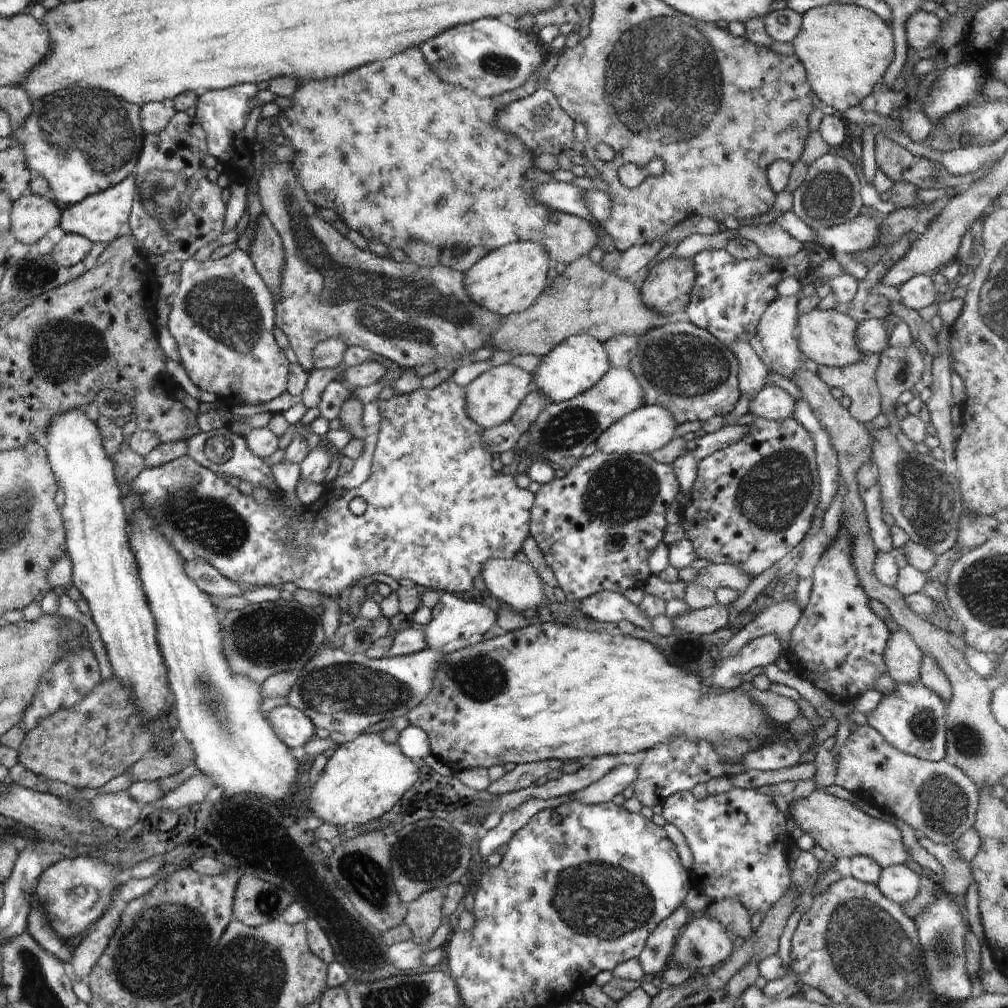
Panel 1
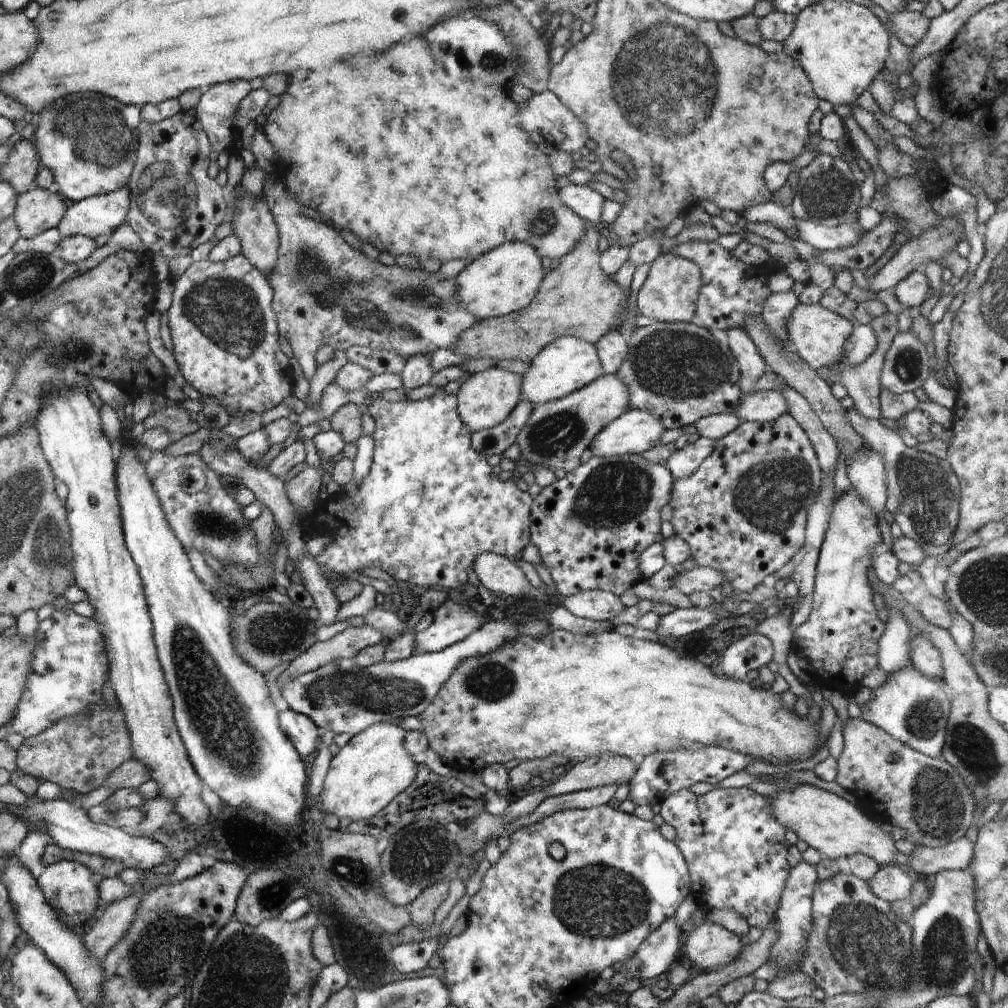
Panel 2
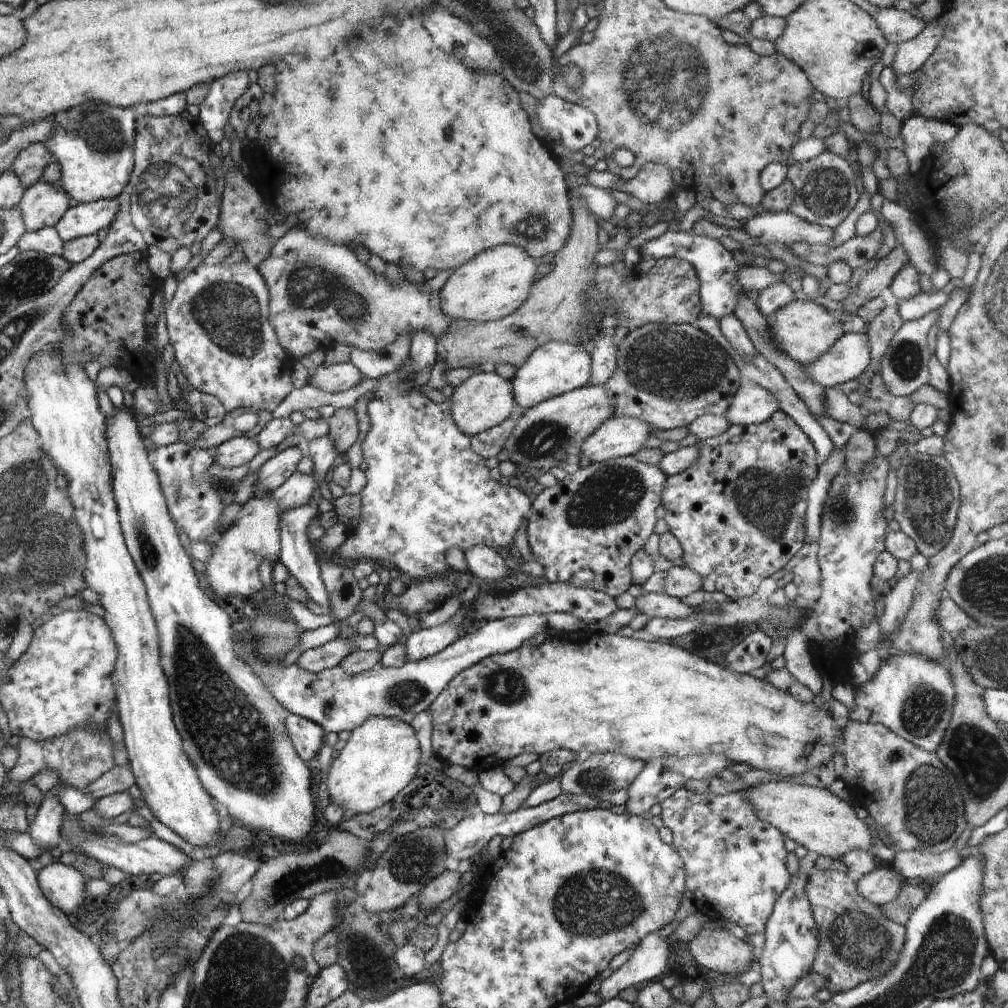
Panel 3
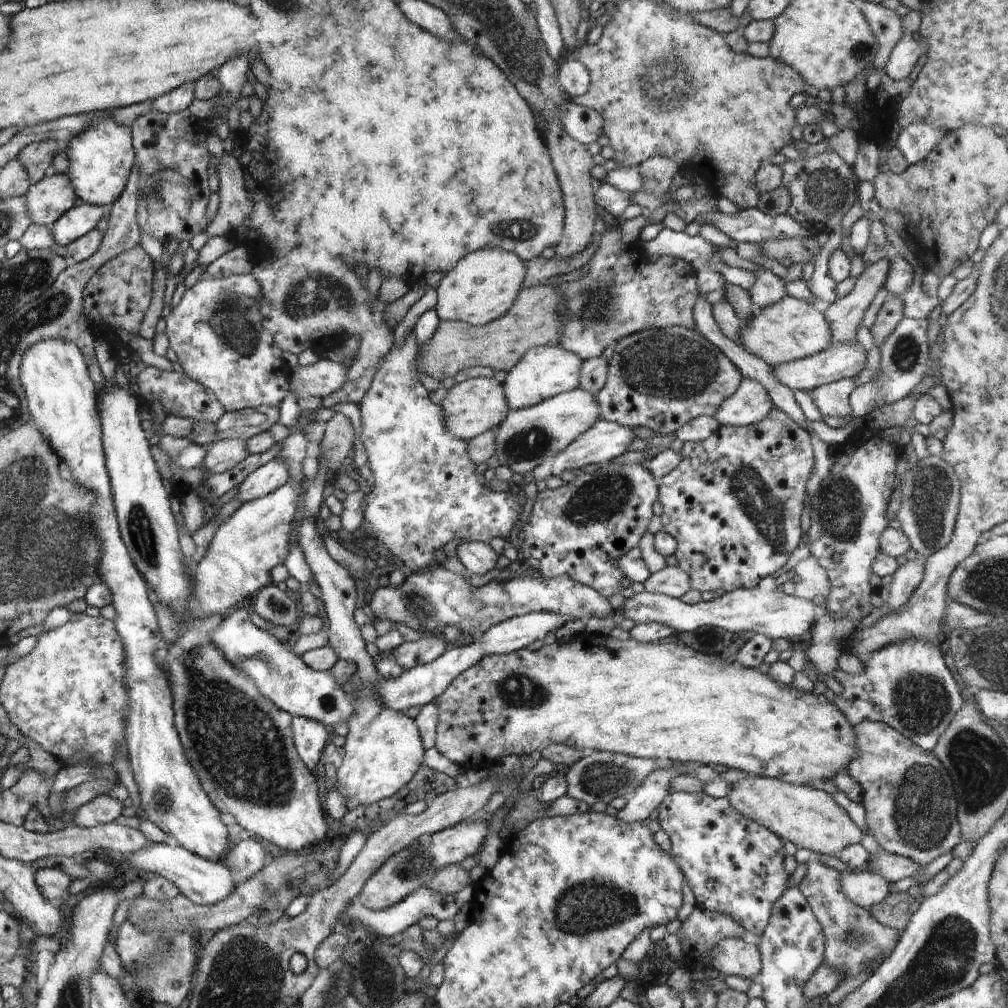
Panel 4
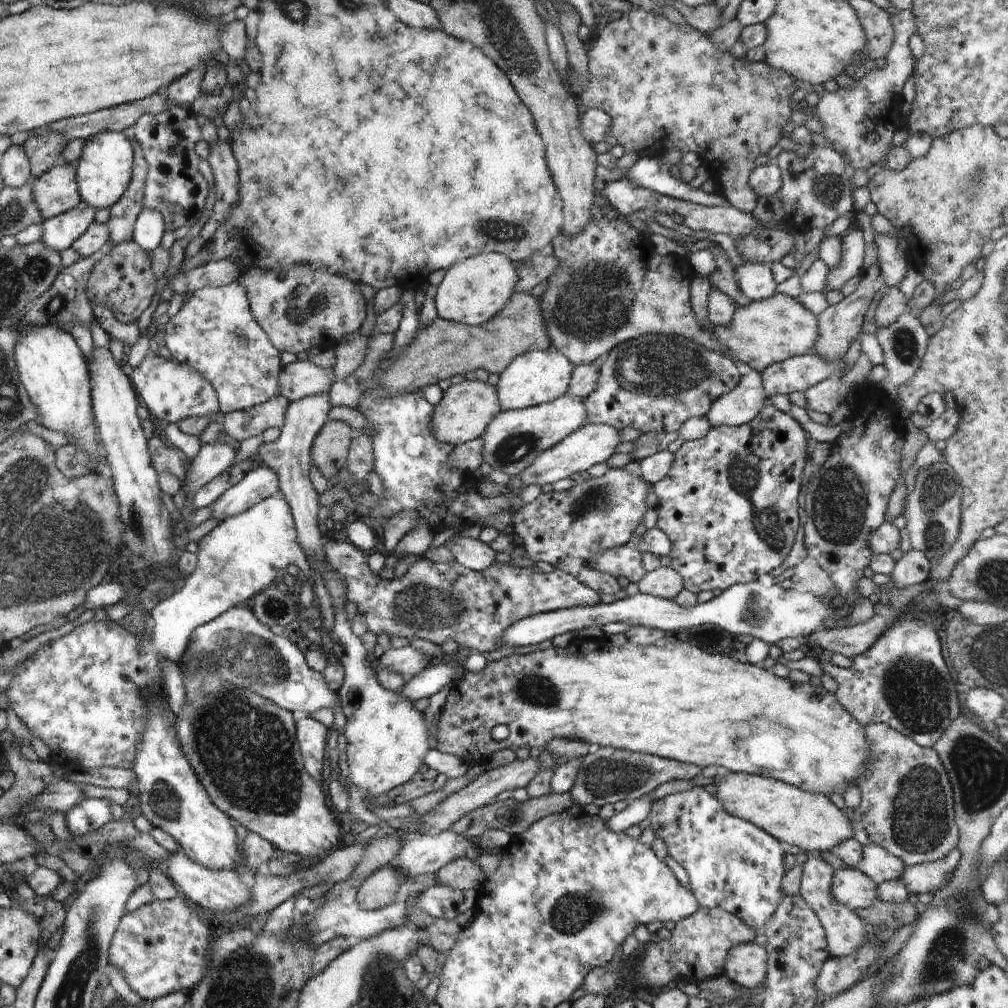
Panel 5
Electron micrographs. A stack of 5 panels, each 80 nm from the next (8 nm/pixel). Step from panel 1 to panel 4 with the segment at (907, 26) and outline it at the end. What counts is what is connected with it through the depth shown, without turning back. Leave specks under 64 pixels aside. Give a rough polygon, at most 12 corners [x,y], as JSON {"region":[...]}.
{"region":[[868,1],[859,9],[878,44],[880,71],[903,35],[902,17]]}

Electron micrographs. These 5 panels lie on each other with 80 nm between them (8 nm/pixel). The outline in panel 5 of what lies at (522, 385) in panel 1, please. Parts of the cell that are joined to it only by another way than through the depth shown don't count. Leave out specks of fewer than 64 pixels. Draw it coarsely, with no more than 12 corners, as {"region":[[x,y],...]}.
{"region":[[465,380],[433,406],[431,433],[459,445],[481,438],[501,410],[495,387]]}

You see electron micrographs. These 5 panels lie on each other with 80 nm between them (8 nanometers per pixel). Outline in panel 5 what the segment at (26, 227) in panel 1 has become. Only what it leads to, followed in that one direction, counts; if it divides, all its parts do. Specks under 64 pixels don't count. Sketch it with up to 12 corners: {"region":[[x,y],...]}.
{"region":[[76,165],[36,178],[43,220],[82,206]]}

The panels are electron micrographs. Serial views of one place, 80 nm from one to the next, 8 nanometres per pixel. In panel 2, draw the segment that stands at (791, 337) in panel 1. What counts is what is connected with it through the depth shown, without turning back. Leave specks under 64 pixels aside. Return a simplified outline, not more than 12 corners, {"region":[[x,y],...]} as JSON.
{"region":[[792,289],[770,293],[763,321],[788,343],[787,320],[798,296]]}

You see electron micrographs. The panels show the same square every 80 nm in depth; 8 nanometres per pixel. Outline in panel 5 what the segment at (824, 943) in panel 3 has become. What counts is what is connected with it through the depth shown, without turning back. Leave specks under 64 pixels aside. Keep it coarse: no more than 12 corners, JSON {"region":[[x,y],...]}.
{"region":[[807,854],[799,894],[825,930],[832,957],[872,932],[831,895],[834,869]]}

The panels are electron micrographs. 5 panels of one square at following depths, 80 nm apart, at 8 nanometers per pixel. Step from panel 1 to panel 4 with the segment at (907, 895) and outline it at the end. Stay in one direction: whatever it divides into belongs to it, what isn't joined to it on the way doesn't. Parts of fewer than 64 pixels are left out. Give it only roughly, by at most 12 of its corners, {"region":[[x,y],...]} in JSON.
{"region":[[871,870],[841,872],[840,890],[872,908],[890,893]]}

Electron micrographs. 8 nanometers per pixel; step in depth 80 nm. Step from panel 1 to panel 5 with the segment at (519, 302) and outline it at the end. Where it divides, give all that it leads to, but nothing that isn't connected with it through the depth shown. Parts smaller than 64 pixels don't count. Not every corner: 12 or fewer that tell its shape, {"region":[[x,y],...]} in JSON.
{"region":[[507,256],[458,260],[437,286],[438,317],[480,326],[511,299]]}

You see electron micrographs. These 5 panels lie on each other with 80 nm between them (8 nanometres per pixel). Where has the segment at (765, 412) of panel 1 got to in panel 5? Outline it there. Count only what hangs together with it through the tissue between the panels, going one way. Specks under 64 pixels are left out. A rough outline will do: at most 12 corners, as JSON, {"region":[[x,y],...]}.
{"region":[[750,369],[712,403],[712,427],[750,422],[768,403],[761,373]]}

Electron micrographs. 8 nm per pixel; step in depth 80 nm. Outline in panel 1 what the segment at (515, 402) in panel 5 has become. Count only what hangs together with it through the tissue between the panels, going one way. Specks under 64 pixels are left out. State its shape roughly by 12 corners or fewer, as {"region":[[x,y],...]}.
{"region":[[572,335],[543,356],[532,384],[551,402],[610,368],[602,341]]}

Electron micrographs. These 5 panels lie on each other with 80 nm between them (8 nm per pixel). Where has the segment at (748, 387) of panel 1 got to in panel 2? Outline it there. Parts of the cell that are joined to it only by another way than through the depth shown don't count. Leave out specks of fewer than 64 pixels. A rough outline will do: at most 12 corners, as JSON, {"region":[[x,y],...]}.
{"region":[[743,327],[727,328],[741,374],[760,378],[768,366]]}

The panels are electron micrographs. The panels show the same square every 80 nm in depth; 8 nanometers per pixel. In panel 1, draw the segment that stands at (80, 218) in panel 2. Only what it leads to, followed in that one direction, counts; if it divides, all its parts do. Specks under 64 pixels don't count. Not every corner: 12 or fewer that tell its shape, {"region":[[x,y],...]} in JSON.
{"region":[[134,177],[62,212],[59,226],[94,242],[122,234]]}

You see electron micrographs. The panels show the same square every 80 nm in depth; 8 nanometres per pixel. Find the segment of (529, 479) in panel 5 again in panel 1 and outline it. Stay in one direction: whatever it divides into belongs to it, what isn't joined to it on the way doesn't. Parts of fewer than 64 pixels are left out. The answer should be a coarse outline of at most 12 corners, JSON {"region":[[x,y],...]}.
{"region":[[642,405],[596,440],[610,453],[644,453],[673,438],[675,418]]}

